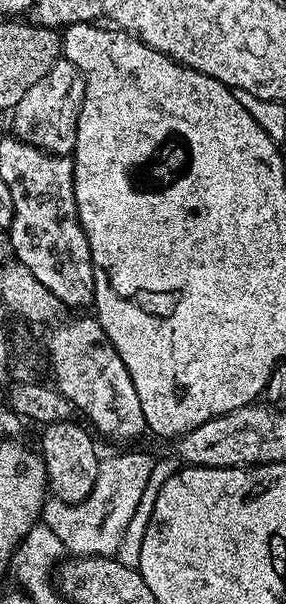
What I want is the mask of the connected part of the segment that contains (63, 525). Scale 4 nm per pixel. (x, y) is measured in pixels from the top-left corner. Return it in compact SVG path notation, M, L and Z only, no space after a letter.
M101 460L97 481L83 503L68 503L57 498L48 499L43 502L40 517L62 541L69 554L73 556L100 555L111 558L119 549L124 531L141 497L142 492L138 491L138 495L134 495L134 503L118 503L118 495L110 495L110 491L106 491L106 465Z

